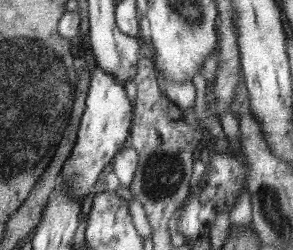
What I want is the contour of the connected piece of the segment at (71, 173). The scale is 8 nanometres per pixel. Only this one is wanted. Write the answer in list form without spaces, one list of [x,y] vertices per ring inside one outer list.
[[[99,63],[92,72],[89,81],[89,90],[86,96],[86,105],[80,125],[76,144],[73,147],[70,157],[64,162],[61,181],[62,185],[69,185],[74,197],[84,207],[89,206],[91,190],[103,173],[103,168],[121,148],[129,143],[129,136],[132,130],[132,108],[125,87],[106,70],[101,68]]]

